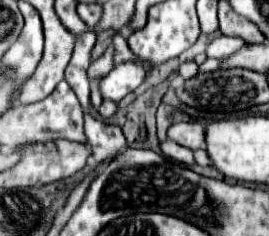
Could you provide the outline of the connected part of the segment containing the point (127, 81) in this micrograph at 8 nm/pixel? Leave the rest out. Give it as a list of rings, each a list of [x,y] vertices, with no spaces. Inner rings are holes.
[[[135,64],[117,66],[107,76],[101,78],[99,94],[103,100],[121,102],[129,92],[133,92],[143,82],[145,76],[147,76],[147,72],[139,70],[139,66],[135,66]]]

